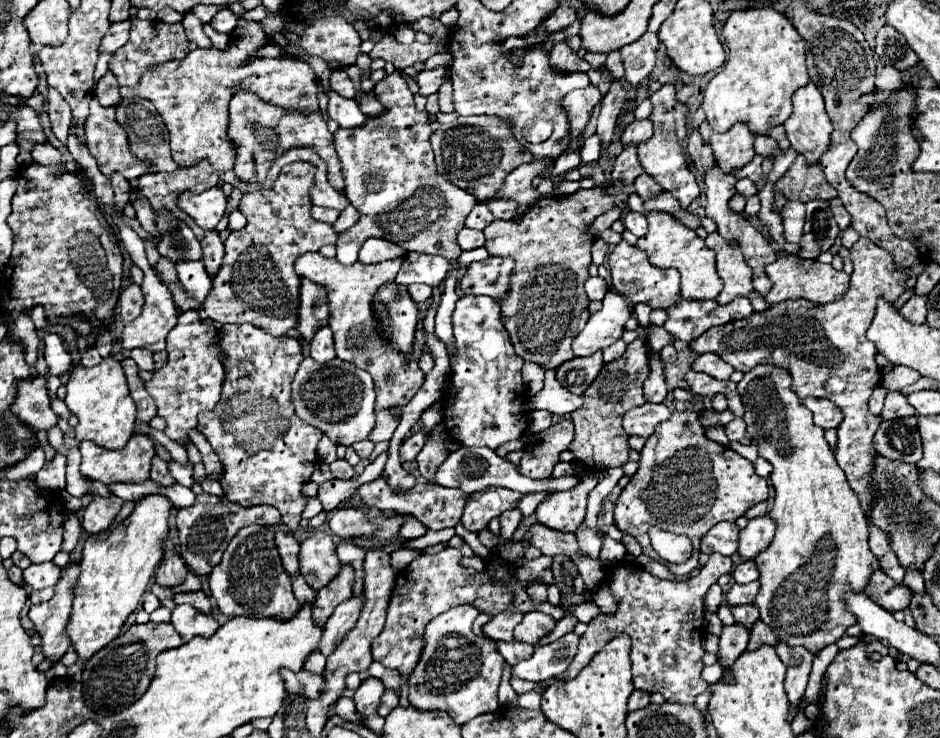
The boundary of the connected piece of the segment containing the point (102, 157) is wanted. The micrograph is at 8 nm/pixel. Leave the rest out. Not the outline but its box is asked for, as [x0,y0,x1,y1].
[85,97,151,189]

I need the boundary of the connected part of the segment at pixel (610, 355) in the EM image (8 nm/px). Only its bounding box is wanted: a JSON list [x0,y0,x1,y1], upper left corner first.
[603,339,625,363]

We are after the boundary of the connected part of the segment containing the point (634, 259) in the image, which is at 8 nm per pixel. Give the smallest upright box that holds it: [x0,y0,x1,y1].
[609,241,679,311]

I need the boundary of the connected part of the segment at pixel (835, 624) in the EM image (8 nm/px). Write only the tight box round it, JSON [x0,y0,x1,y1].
[737,365,879,655]

